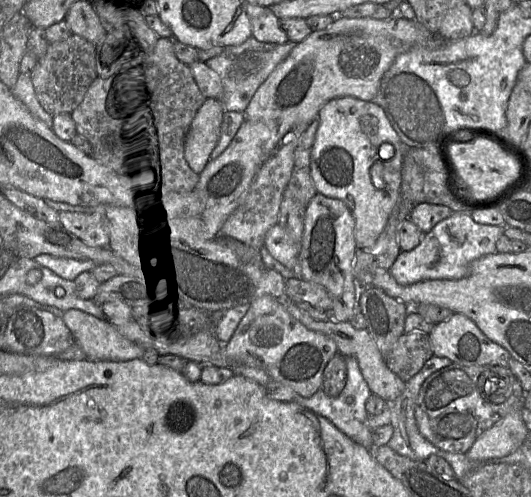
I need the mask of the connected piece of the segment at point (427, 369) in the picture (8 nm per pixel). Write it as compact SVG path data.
M433 355L429 360L427 360L424 364L424 366L422 367L422 369L415 375L413 376L409 381L405 382L405 389L404 391L391 403L391 422L390 424L393 426L394 432L393 432L393 436L390 439L390 441L387 443L387 445L393 449L396 453L402 455L402 456L406 456L412 460L416 460L416 461L426 461L426 459L430 456L430 455L438 455L442 458L444 458L443 455L440 455L440 451L438 450L438 447L434 446L431 442L429 442L419 431L419 428L417 426L417 422L415 419L415 410L416 410L416 402L417 402L417 398L421 389L421 386L423 384L423 382L433 373L435 373L436 371L450 365L452 363L452 361L446 357L438 357Z

